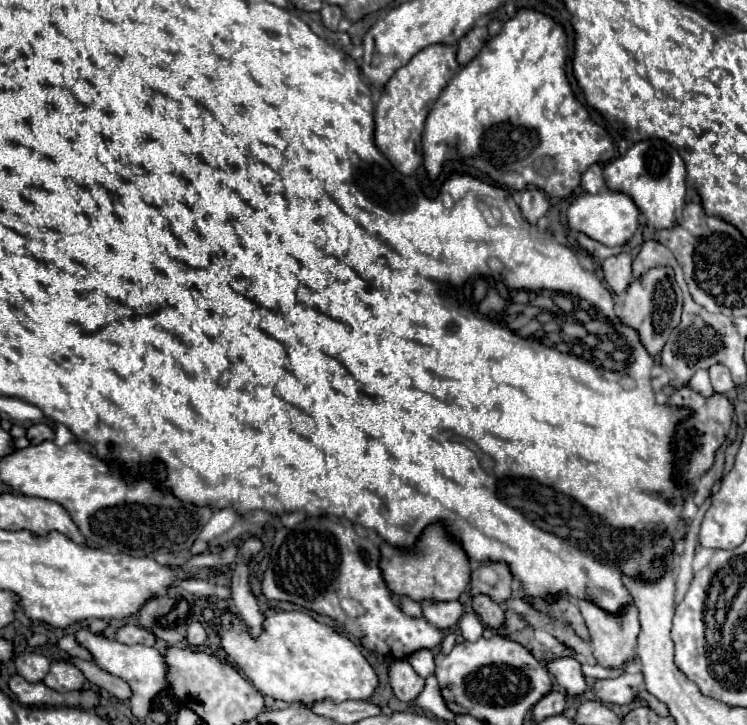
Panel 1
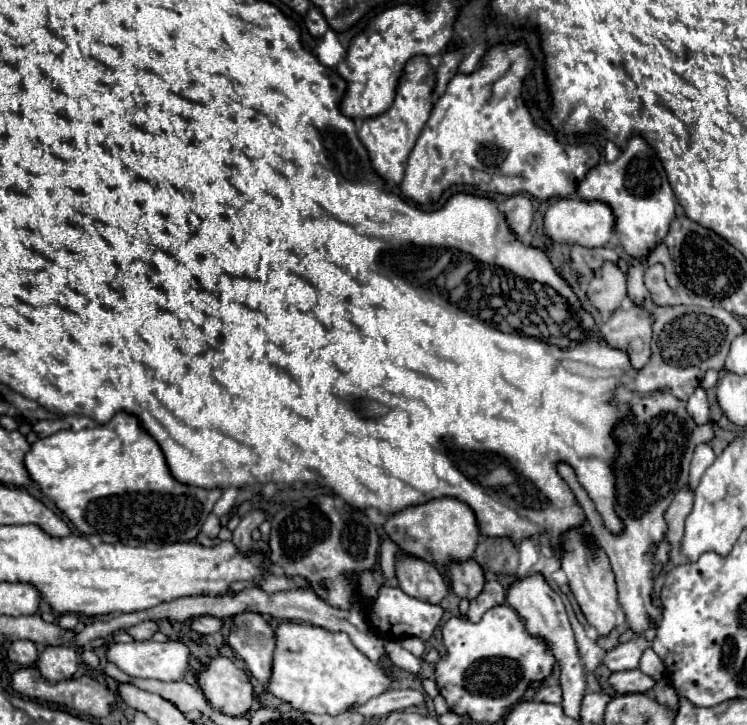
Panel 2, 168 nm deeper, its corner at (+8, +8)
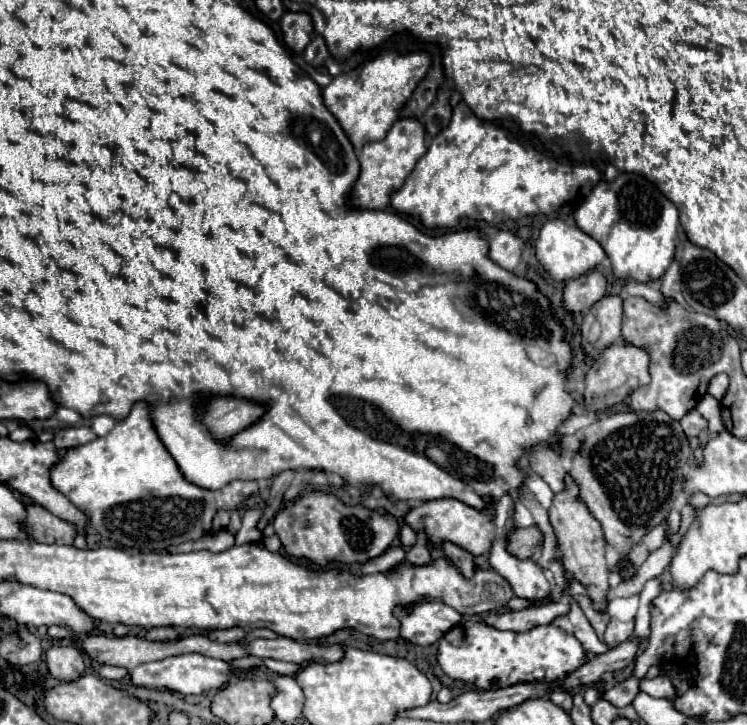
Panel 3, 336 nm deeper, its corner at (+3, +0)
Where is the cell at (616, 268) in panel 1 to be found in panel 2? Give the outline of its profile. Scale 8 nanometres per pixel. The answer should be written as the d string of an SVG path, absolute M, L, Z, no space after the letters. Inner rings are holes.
M604 262L588 282L588 298L600 312L616 310L626 298L626 276L612 264Z

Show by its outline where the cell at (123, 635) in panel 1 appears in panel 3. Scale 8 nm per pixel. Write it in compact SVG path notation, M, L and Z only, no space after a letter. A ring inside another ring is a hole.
M165 626L165 628L151 628L149 632L147 632L147 640L159 640L159 642L169 642L169 640L177 640L181 634L175 630L175 628L171 628L171 626Z

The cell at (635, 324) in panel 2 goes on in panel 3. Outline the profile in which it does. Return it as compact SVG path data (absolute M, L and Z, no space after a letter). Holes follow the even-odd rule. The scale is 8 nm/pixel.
M619 342L605 348L585 376L585 408L597 412L623 402L633 390L649 384L651 378L647 366L649 366L649 356L645 350L637 346L625 346Z

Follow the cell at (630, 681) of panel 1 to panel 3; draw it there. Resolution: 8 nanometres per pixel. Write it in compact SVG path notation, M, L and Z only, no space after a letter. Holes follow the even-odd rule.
M663 674L657 676L657 678L651 678L651 680L643 678L641 680L641 690L647 692L649 696L653 696L653 698L667 698L667 700L677 698L677 692L675 692L671 680L667 676L663 676Z

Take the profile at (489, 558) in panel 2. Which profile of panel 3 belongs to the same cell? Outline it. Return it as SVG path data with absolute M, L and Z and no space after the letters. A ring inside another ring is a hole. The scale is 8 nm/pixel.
M537 526L519 528L509 536L509 552L521 560L531 558L537 550L541 550L541 544L543 544L543 534Z

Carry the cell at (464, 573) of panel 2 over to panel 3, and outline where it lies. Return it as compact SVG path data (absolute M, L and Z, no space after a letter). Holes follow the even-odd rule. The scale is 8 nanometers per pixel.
M443 542L443 552L445 556L459 568L459 572L465 576L465 578L471 578L473 572L475 572L475 562L473 562L473 556L463 550L461 546L453 544L453 542Z

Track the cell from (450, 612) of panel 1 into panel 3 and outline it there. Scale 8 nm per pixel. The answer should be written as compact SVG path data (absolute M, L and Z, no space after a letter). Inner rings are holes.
M419 536L419 538L417 538L417 544L415 544L413 548L407 550L407 562L411 562L411 564L419 564L419 566L431 562L431 556L429 556L429 550L427 550L425 542L427 542L425 536Z

